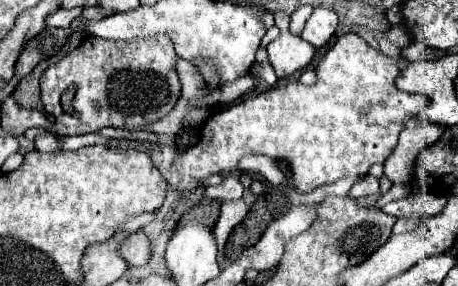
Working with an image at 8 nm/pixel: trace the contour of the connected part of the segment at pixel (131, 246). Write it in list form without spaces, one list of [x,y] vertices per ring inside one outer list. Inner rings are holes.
[[[143,231],[131,233],[119,247],[121,257],[127,261],[129,267],[145,265],[151,259],[151,241]]]

